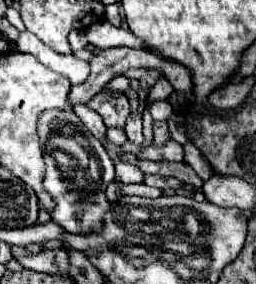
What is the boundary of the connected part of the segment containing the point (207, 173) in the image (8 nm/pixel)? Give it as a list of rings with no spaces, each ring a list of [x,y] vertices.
[[[185,143],[183,149],[185,149],[185,159],[183,159],[183,161],[185,161],[187,165],[191,165],[191,167],[195,169],[195,173],[197,173],[203,181],[207,181],[207,179],[213,175],[209,161],[201,155],[201,151],[199,151],[193,143]]]

